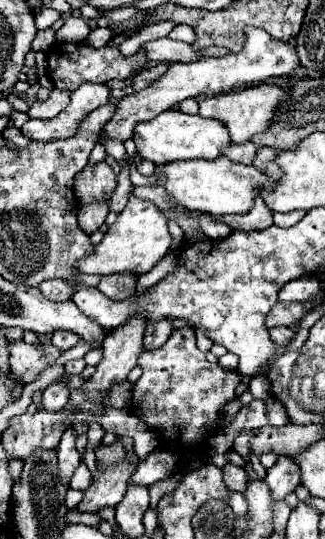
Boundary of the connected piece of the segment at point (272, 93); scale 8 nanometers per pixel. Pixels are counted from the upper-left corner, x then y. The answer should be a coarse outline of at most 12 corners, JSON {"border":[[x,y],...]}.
{"border":[[270,84],[200,100],[202,118],[234,144],[270,126],[284,88]]}

